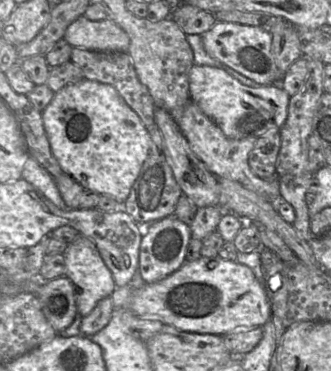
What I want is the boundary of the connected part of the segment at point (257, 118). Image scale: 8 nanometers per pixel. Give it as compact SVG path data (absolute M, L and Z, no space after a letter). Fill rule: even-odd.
M196 64L189 73L189 94L190 100L231 139L260 137L280 130L287 118L290 99L280 84L249 87L221 68Z

